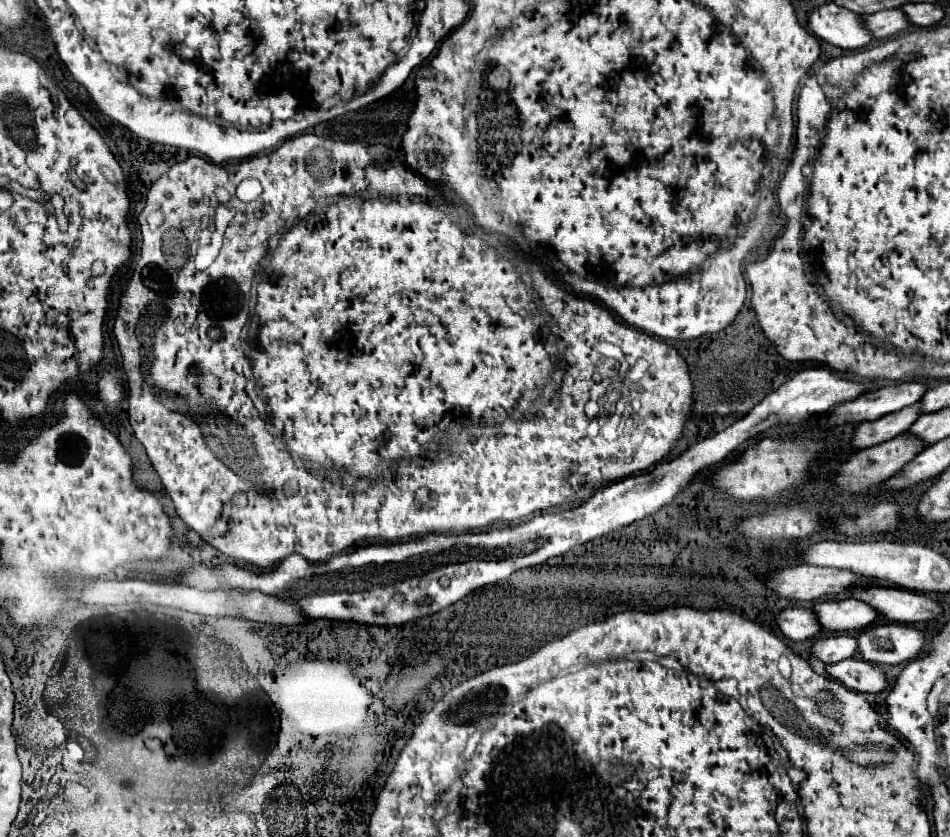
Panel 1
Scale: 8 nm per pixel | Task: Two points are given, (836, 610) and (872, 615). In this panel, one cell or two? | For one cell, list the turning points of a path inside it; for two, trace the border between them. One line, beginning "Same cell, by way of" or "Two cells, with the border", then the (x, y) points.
Same cell, by way of (840, 614)

